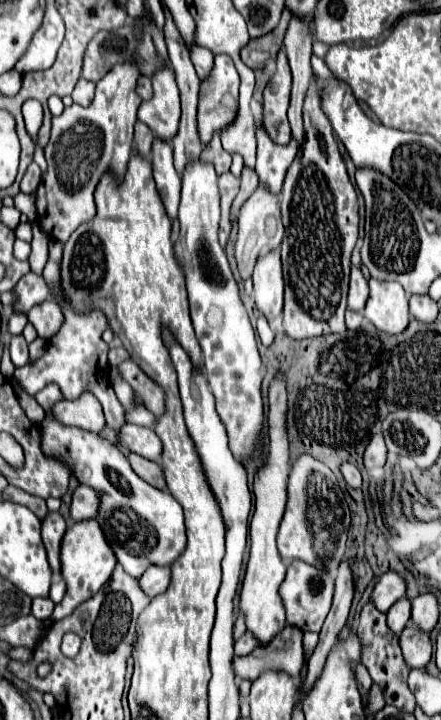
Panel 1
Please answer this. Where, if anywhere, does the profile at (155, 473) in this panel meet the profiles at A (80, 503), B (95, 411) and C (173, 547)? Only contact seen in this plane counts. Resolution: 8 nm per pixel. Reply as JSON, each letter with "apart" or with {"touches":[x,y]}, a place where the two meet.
{"A":"apart","B":"apart","C":{"touches":[142,478]}}

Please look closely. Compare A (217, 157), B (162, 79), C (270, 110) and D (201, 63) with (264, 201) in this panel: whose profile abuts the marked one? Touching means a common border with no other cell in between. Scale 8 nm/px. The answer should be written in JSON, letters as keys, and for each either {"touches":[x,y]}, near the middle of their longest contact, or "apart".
{"A":"apart","B":"apart","C":"apart","D":"apart"}

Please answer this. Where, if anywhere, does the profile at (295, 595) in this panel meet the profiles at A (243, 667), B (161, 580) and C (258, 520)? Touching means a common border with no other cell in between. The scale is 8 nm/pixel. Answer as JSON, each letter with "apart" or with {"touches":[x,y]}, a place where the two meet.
{"A":{"touches":[295,627]},"B":"apart","C":{"touches":[280,595]}}

